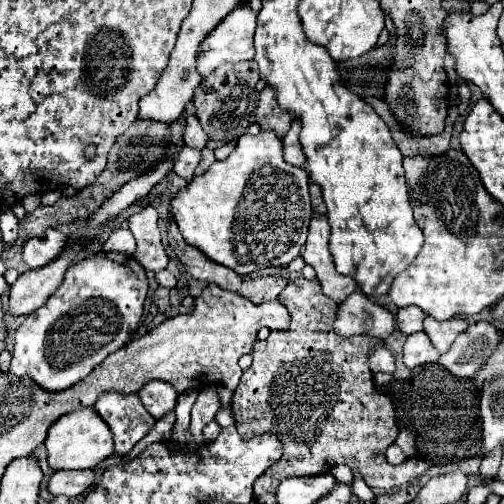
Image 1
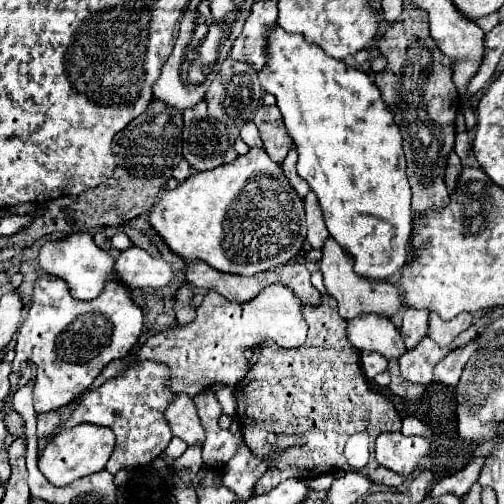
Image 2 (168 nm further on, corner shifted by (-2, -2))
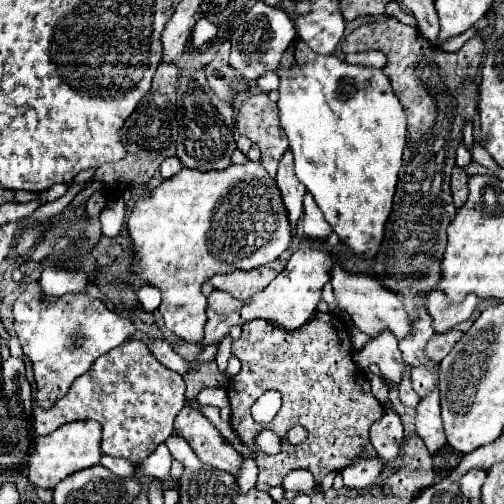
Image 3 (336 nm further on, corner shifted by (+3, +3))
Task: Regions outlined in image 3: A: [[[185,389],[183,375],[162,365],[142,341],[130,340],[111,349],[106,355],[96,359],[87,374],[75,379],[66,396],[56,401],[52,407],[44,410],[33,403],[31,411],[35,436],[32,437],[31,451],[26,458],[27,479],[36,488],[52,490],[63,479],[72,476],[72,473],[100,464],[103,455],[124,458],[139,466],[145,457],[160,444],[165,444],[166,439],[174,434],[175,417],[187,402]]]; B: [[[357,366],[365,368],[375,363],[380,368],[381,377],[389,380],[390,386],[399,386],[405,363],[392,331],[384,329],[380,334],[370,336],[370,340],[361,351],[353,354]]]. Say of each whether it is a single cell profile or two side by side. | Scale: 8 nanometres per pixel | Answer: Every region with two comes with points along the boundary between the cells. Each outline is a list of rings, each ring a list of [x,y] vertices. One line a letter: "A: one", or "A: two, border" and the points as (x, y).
A: two, border (35, 436), (48, 434), (66, 422), (92, 418), (100, 425), (100, 450), (103, 454)
B: one

